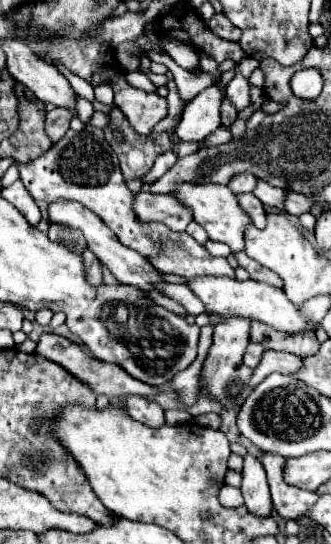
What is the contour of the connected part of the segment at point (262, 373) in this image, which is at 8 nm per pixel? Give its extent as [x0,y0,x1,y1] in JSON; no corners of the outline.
[249,350,301,386]

